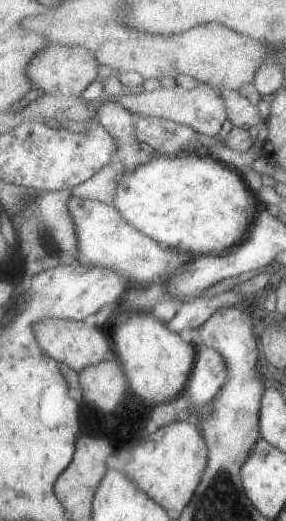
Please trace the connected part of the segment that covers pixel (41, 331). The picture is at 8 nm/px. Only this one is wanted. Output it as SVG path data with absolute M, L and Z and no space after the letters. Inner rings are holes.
M49 317L39 321L36 335L45 352L55 357L60 363L67 363L80 373L90 366L111 359L111 337L101 326L91 325L89 320L78 321Z

